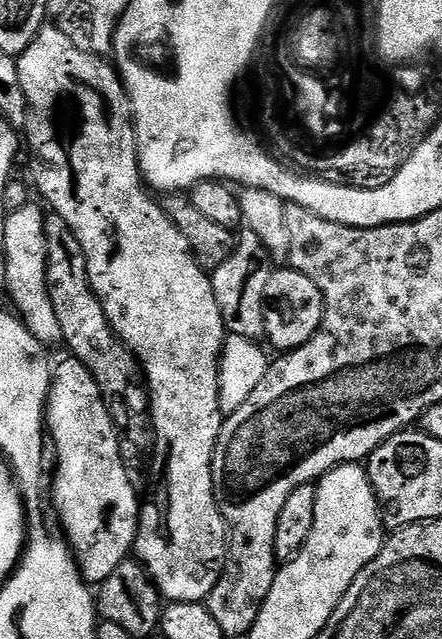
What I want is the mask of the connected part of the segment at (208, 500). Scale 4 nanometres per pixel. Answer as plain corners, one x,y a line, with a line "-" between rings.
45,26
40,33
30,42
30,46
16,60
18,70
18,82
24,91
24,97
28,103
28,144
36,155
36,188
40,196
45,200
43,203
70,230
74,230
74,238
82,246
82,254
86,254
86,266
90,274
90,286
94,294
102,302
102,310
106,310
106,318
119,336
128,351
136,357
136,363
140,366
143,379
148,389
148,406
152,409
152,430
154,433
154,483
150,492
156,495
153,504
145,503
140,509
140,525
136,535
136,546
134,549
135,559
143,564
150,574
150,578
156,584
156,589
165,601
174,604
199,604
207,601
210,590
218,586
218,578
224,573
224,565
228,562
228,546
230,533
228,523
224,520
222,510
216,501
214,494
214,482
212,481
212,459
218,442
220,427
224,425
225,413
220,410
220,357
224,351
226,329
224,319
218,310
218,302
214,298
211,275
201,268
196,261
196,256
190,250
186,238
178,234
178,226
170,222
170,218
164,213
163,207
151,200
149,189
142,183
140,171
140,159
136,153
136,125
132,123
132,103
128,101
128,92
124,88
124,81
121,80
119,72
111,63
108,64
95,51
83,52
70,37
56,28

